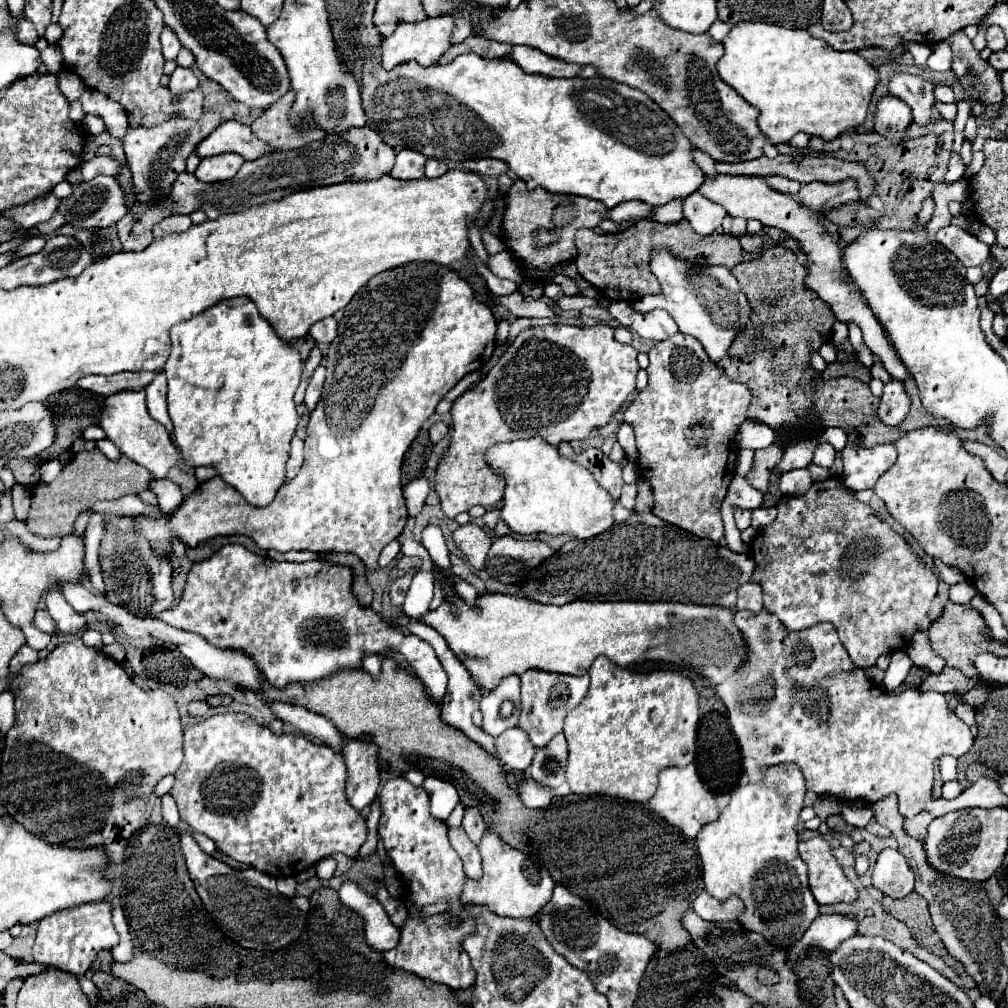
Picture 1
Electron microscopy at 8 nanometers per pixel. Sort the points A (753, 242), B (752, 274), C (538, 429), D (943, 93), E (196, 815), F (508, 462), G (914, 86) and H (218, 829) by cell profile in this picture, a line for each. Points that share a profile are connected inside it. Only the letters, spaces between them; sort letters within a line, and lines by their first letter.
A
B
C
D
E H
F
G

